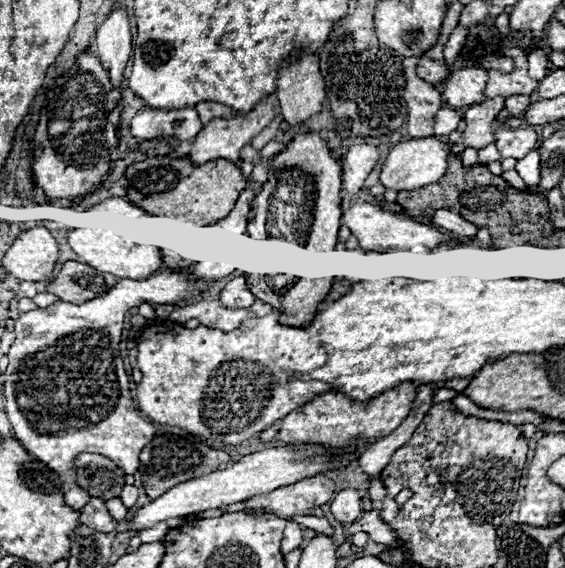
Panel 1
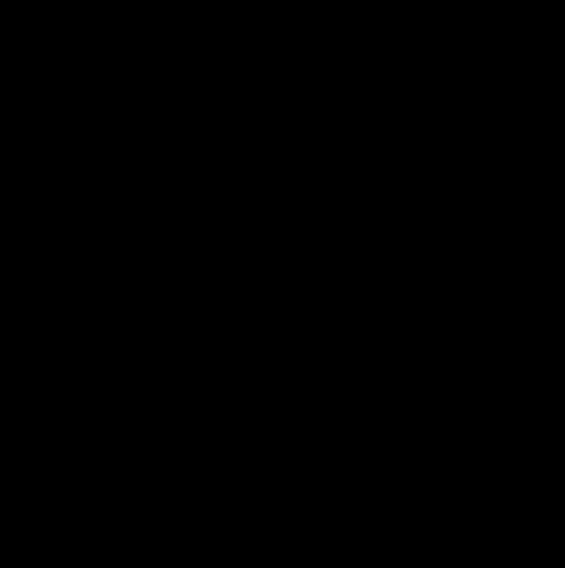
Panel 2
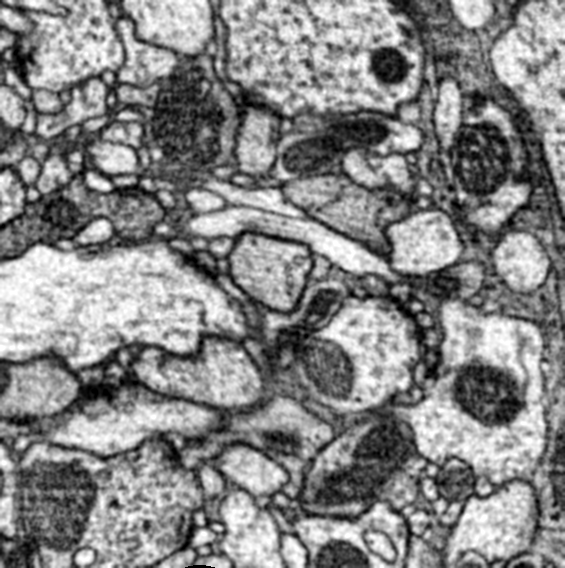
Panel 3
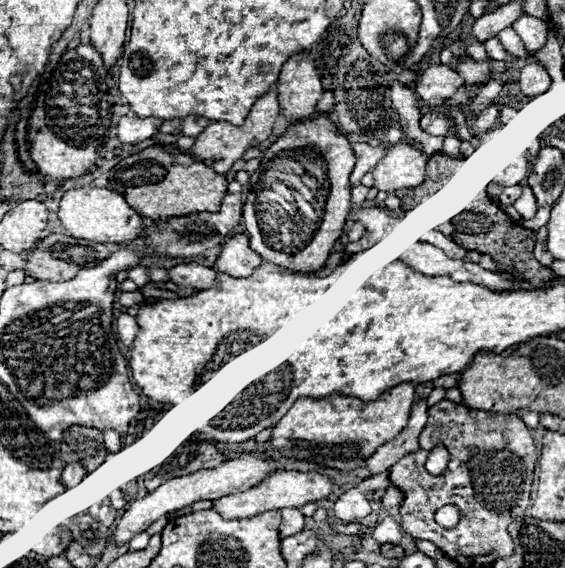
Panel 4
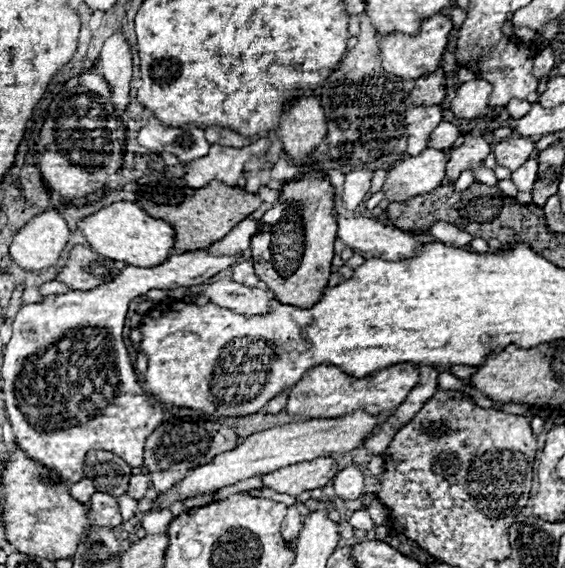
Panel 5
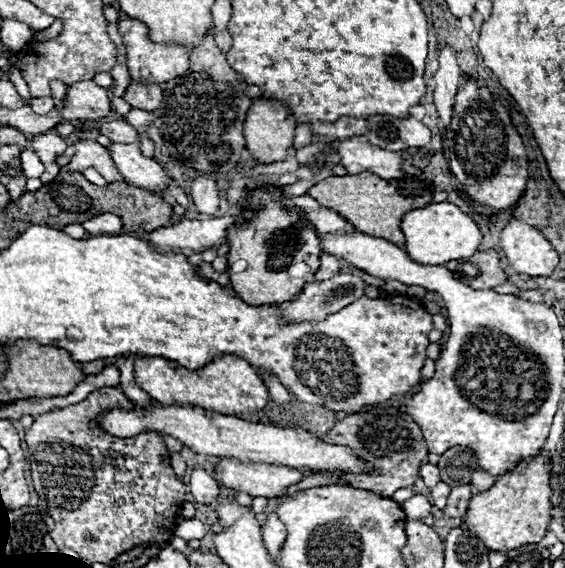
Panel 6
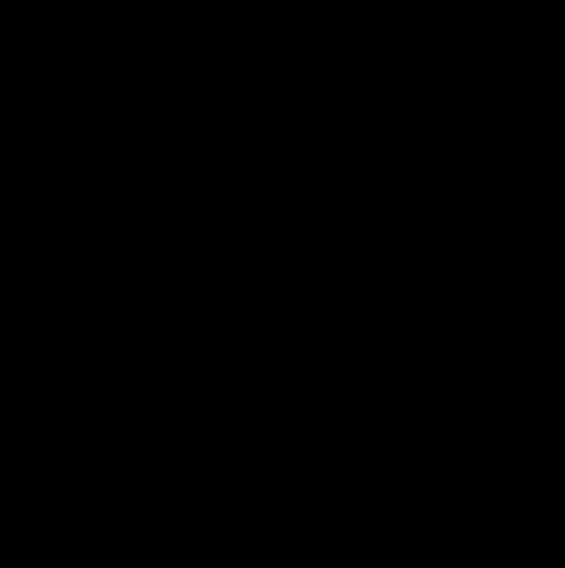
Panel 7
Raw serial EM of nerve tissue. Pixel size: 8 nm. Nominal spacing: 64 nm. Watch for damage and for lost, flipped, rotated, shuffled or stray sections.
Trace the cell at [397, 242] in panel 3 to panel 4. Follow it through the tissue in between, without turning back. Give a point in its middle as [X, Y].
[96, 215]

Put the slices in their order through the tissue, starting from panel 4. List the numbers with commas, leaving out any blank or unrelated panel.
4, 1, 5, 6, 3

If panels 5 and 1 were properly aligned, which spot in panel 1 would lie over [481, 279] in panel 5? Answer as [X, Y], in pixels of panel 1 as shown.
[487, 293]

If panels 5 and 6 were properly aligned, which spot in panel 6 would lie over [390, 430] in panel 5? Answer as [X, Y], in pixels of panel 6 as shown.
[165, 429]

